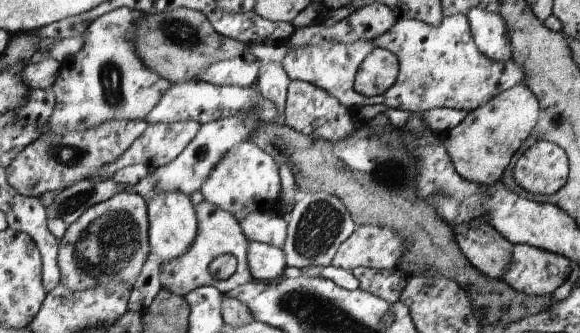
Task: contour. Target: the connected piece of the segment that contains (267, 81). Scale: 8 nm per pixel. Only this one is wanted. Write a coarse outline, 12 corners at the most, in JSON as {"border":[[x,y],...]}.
{"border":[[260,65],[254,86],[277,106],[280,122],[292,81],[282,65]]}

